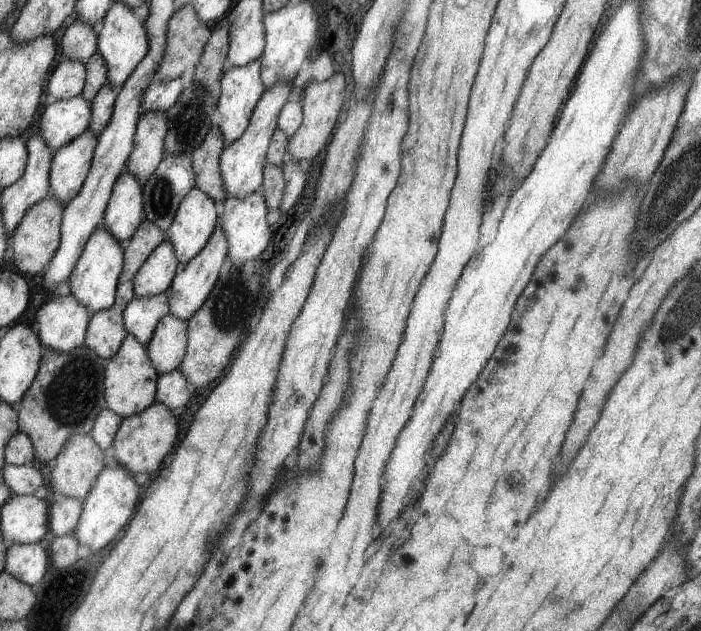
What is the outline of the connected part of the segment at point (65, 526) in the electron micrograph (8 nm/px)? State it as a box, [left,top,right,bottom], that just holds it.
[48,493,83,536]

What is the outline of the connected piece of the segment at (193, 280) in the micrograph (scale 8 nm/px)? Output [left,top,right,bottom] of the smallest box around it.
[169,226,228,320]

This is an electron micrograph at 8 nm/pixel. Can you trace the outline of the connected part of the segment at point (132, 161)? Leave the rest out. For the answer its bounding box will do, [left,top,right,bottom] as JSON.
[128,111,169,186]

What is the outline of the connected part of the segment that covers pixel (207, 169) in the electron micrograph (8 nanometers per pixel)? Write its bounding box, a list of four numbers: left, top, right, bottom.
[190,130,229,202]

